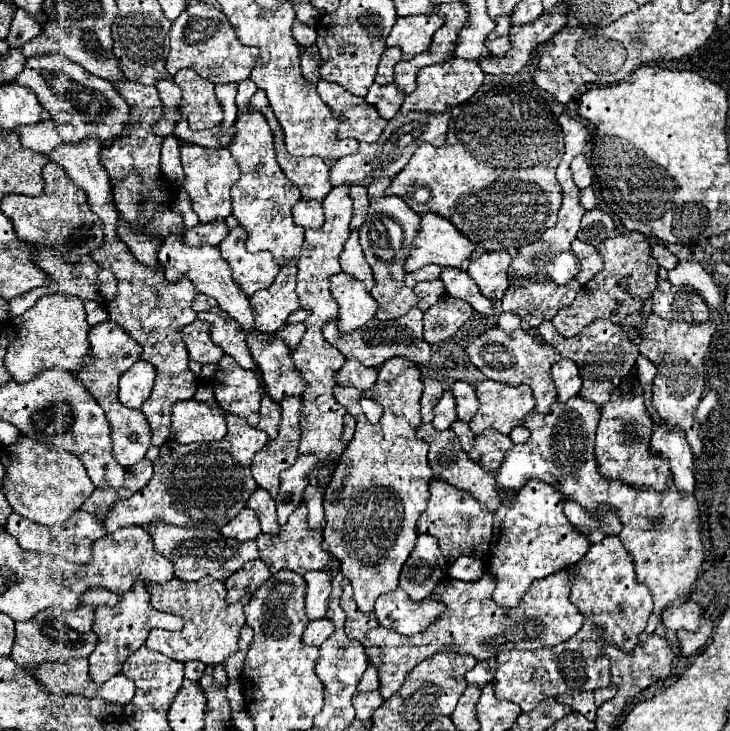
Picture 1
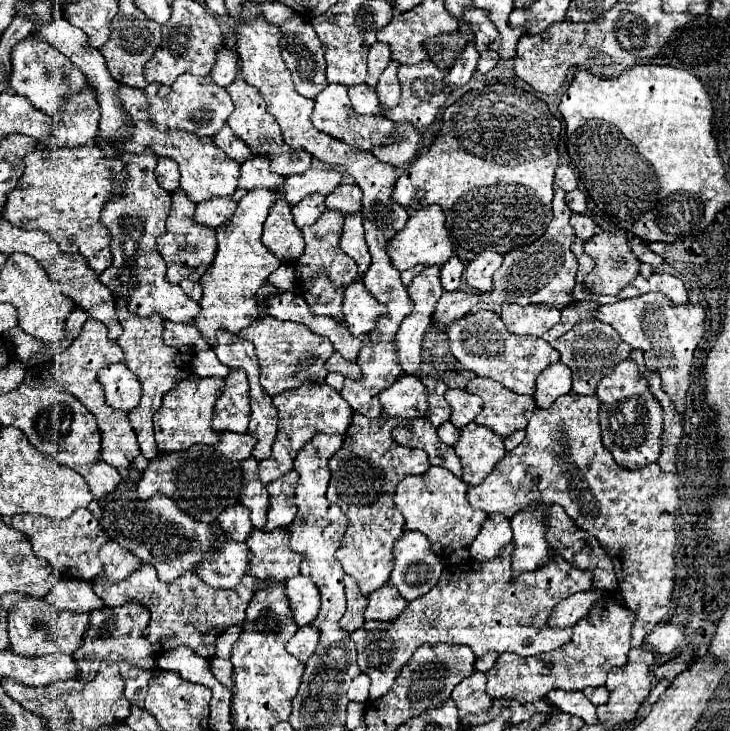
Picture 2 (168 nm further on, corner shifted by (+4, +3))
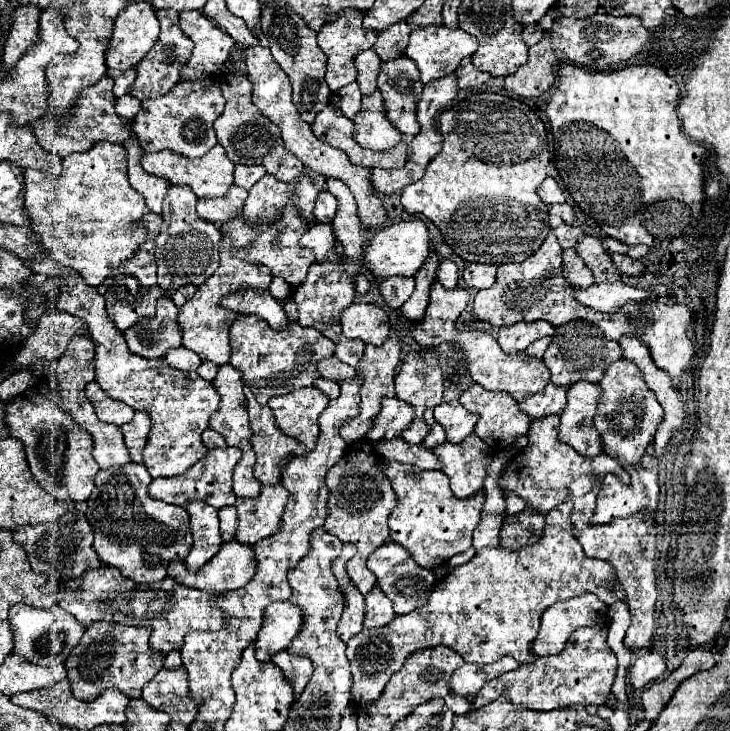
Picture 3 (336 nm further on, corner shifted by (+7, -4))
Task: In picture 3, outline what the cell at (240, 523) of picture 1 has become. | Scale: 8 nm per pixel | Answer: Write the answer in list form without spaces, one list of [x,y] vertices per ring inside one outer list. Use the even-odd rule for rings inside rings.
[[[235,507],[219,509],[219,521],[221,521],[221,537],[223,537],[223,541],[225,543],[235,541],[235,531],[239,527],[239,519],[237,519]]]

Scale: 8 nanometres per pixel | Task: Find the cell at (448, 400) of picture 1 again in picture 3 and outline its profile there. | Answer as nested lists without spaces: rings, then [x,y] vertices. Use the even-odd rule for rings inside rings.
[[[425,353],[425,355],[407,355],[403,359],[403,365],[399,367],[397,373],[397,381],[395,381],[395,395],[403,401],[409,401],[415,407],[415,419],[411,423],[409,429],[405,429],[405,441],[411,443],[423,443],[423,439],[429,435],[429,425],[423,419],[423,411],[437,407],[441,403],[441,395],[443,395],[443,375],[439,369],[439,361],[435,357],[435,353]]]

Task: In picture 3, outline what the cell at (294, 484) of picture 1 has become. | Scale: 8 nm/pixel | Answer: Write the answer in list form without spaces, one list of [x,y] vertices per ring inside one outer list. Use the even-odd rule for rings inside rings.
[[[283,483],[261,485],[261,495],[257,499],[239,499],[235,503],[239,515],[237,541],[255,545],[257,541],[277,533],[281,529],[281,517],[287,501],[289,493]]]

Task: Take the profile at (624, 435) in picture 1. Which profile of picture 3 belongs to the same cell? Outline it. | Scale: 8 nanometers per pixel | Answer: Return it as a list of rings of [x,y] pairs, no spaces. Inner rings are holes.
[[[625,359],[609,365],[599,385],[603,393],[597,401],[597,415],[593,417],[593,425],[603,441],[603,449],[609,457],[617,459],[621,465],[637,467],[641,465],[647,447],[655,439],[655,431],[663,421],[663,409],[657,403],[655,393],[645,385],[637,365]]]

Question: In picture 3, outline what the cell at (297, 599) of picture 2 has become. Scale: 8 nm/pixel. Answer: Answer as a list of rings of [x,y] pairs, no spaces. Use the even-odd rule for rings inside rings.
[[[289,599],[269,605],[269,609],[265,609],[263,625],[255,643],[257,659],[269,661],[277,651],[285,649],[301,631],[301,625],[303,625],[303,611]]]

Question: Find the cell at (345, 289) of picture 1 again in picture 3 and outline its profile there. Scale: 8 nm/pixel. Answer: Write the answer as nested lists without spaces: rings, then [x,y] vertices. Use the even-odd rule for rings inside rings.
[[[351,303],[341,313],[345,337],[361,339],[363,343],[381,345],[389,333],[389,317],[385,309],[369,303]]]

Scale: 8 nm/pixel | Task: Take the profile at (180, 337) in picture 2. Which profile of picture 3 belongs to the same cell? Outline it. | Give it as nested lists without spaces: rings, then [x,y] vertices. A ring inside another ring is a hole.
[[[159,299],[153,319],[141,319],[123,333],[129,349],[147,359],[161,359],[169,349],[181,347],[178,313],[179,307],[172,299]]]

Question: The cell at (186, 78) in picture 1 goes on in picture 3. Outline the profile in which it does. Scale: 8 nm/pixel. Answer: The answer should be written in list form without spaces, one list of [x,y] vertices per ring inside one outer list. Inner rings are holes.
[[[217,79],[181,81],[163,97],[141,101],[141,111],[133,119],[133,131],[145,151],[171,149],[185,157],[203,157],[217,143],[213,121],[221,115],[223,105],[225,99]]]

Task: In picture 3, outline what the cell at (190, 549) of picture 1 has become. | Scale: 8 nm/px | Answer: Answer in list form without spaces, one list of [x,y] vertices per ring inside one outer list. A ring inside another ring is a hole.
[[[127,463],[99,471],[95,489],[87,501],[85,517],[95,533],[93,549],[103,565],[121,569],[123,575],[137,583],[155,583],[167,577],[171,561],[183,561],[193,547],[189,513],[179,505],[169,505],[147,495],[151,481],[145,465]]]

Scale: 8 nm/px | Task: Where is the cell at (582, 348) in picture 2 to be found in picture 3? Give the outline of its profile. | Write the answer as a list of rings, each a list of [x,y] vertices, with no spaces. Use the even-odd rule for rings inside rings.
[[[569,321],[561,327],[557,327],[557,335],[549,343],[543,361],[551,371],[551,381],[557,385],[573,385],[577,381],[589,381],[589,383],[599,383],[601,377],[605,375],[605,369],[613,363],[623,359],[623,351],[617,341],[607,341],[603,333],[595,327],[589,325],[587,321]]]

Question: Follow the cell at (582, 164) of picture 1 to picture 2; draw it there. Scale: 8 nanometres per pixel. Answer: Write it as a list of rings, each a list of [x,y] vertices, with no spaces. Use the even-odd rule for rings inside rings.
[[[558,166],[558,168],[556,168],[556,176],[554,176],[554,184],[556,184],[558,188],[562,188],[564,192],[576,190],[576,188],[578,188],[578,180],[576,180],[576,176],[574,176],[572,166]]]

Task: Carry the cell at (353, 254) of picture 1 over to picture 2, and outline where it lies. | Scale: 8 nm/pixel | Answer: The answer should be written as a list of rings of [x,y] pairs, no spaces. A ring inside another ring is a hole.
[[[362,212],[346,216],[340,246],[350,258],[356,260],[360,274],[364,274],[370,268],[370,252],[368,252],[368,246],[366,246],[366,240],[364,240]]]

